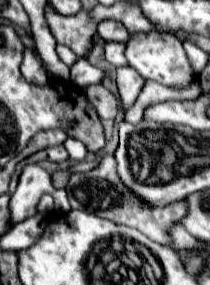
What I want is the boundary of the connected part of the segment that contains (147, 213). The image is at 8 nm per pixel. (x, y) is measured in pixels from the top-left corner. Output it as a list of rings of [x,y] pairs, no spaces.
[[[103,158],[101,166],[91,172],[75,172],[71,174],[71,180],[67,184],[67,198],[71,208],[83,210],[87,214],[111,220],[115,224],[123,224],[129,228],[137,228],[147,238],[159,244],[171,244],[169,232],[173,224],[179,224],[187,216],[187,200],[179,200],[167,206],[149,206],[143,202],[135,192],[131,192],[117,174],[117,162],[113,158]]]

